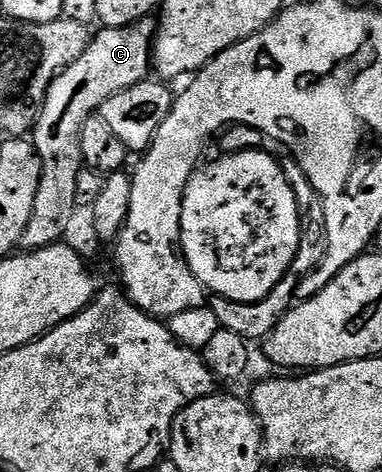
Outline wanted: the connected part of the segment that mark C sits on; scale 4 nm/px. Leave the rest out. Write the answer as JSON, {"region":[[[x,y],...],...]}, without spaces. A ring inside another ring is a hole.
{"region":[[[142,19],[120,28],[100,27],[99,32],[94,33],[85,54],[81,54],[81,58],[77,58],[73,66],[65,69],[47,92],[43,110],[33,133],[35,152],[39,155],[43,173],[37,186],[37,202],[33,202],[33,214],[29,218],[29,226],[25,226],[25,234],[21,241],[24,249],[47,248],[50,244],[60,243],[66,237],[63,235],[70,230],[71,223],[75,220],[75,212],[77,213],[77,174],[85,167],[81,154],[81,130],[85,122],[89,122],[89,118],[98,113],[100,106],[110,96],[129,90],[152,75],[153,41],[157,32],[152,25],[150,28],[147,24],[148,21]]]}

